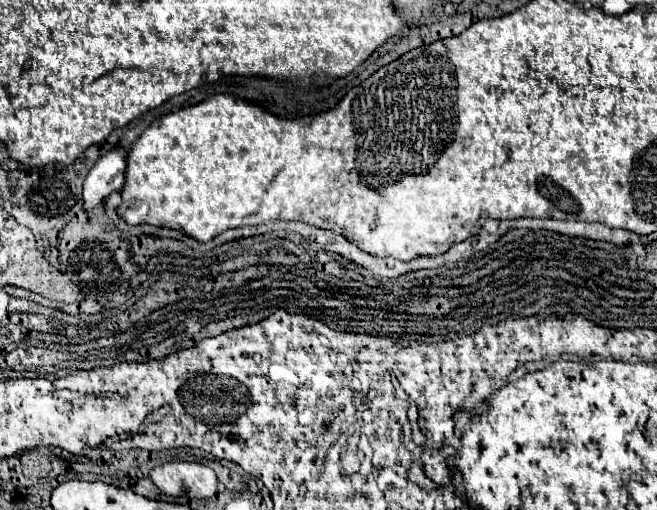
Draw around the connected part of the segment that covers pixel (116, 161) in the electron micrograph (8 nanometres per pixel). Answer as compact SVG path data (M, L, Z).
M112 149L104 153L84 179L82 203L84 211L92 211L98 203L106 201L110 193L120 191L126 177L126 151Z

